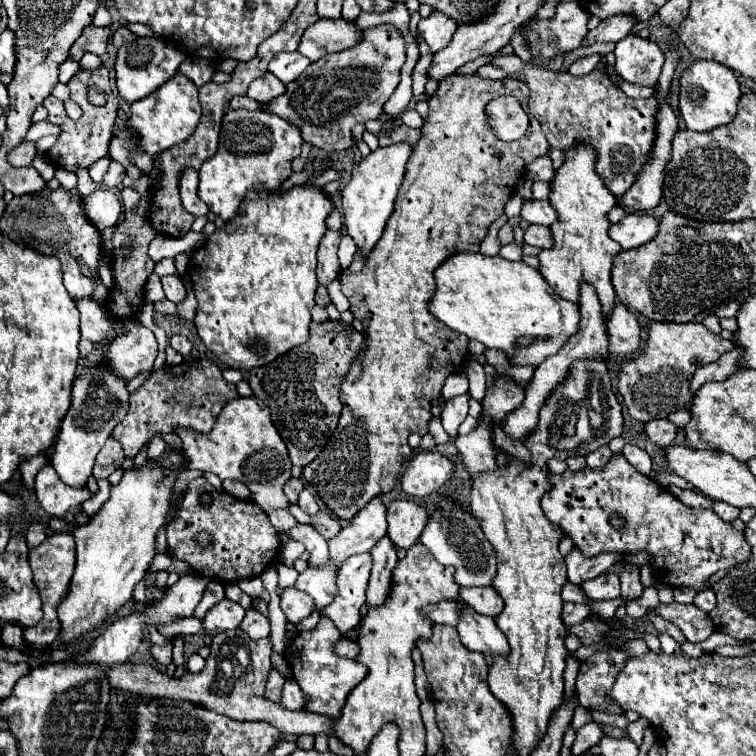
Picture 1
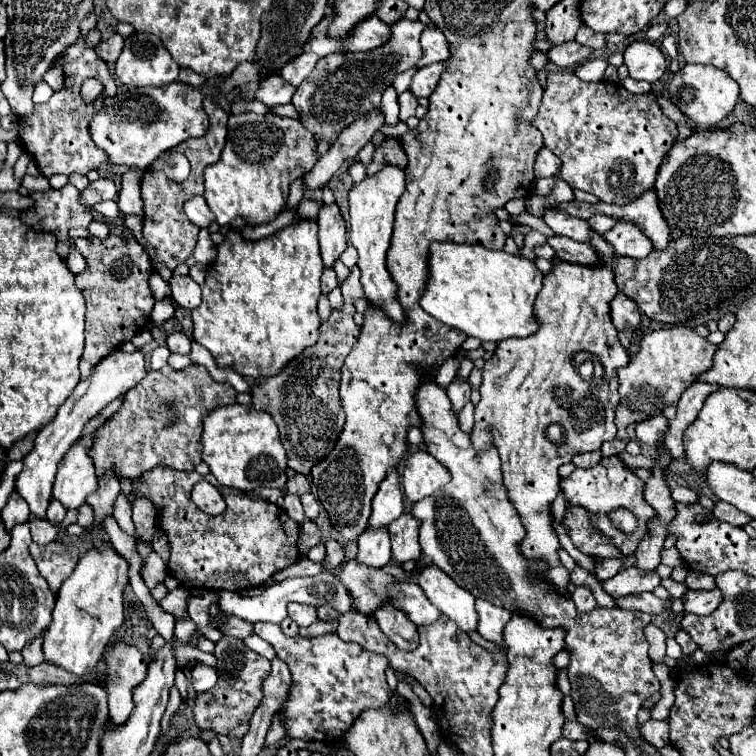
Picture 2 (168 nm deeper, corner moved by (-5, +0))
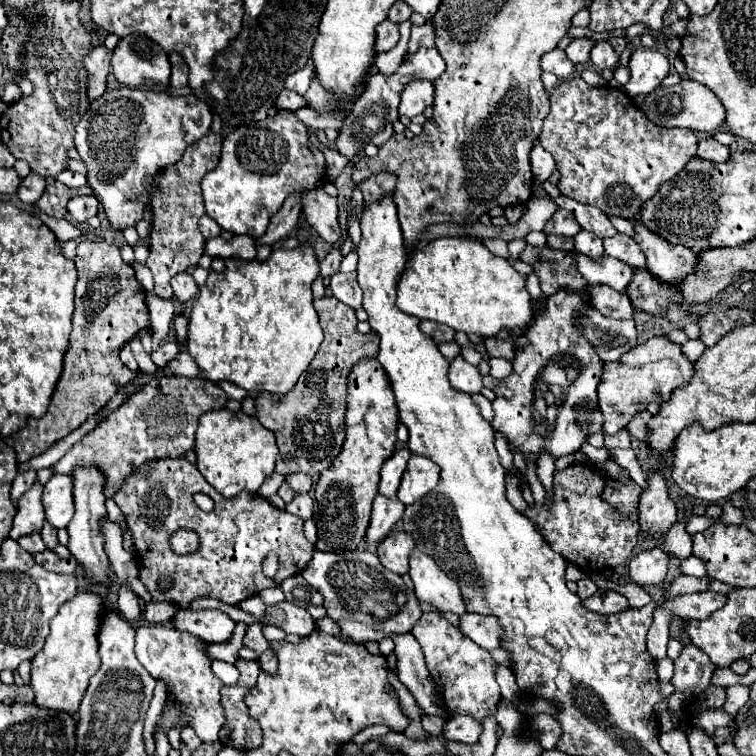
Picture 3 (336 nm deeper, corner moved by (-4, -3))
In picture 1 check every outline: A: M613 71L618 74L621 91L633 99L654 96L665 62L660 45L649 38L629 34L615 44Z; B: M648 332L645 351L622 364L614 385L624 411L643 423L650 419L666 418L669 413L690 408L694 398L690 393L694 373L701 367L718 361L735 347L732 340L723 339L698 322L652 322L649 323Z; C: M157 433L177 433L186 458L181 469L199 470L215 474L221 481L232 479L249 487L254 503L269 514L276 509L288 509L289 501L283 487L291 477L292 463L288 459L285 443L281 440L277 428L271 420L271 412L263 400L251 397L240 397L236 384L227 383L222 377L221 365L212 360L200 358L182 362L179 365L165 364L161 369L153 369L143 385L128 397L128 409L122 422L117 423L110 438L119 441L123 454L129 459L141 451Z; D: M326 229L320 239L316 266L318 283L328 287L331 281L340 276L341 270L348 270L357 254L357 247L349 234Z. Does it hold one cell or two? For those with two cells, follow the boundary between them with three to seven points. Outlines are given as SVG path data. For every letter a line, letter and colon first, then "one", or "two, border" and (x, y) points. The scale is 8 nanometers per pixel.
A: two, border (620, 80), (623, 79), (654, 87)
B: one
C: two, border (239, 397), (229, 400), (220, 409), (213, 426), (206, 432), (184, 427), (176, 432)
D: two, border (342, 235), (337, 246), (338, 263), (342, 269)

